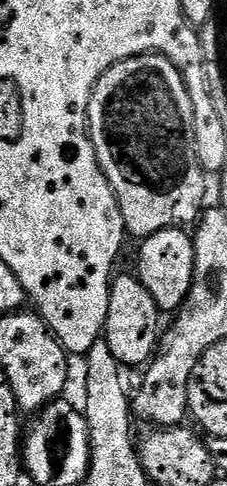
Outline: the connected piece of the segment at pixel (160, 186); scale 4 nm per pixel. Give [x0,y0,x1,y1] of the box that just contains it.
[89,54,206,240]

